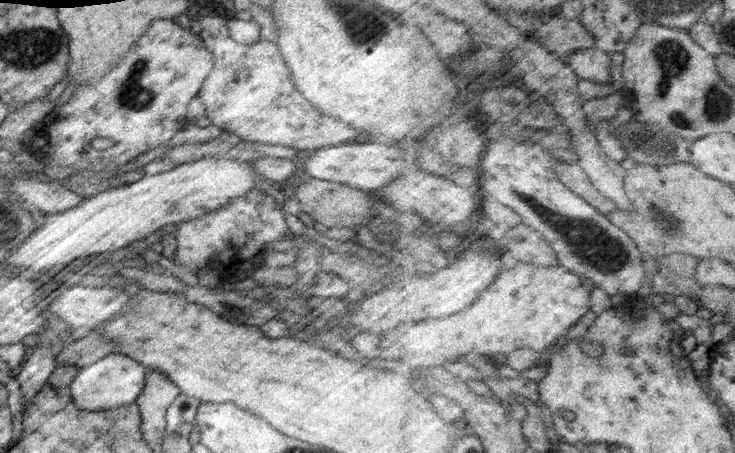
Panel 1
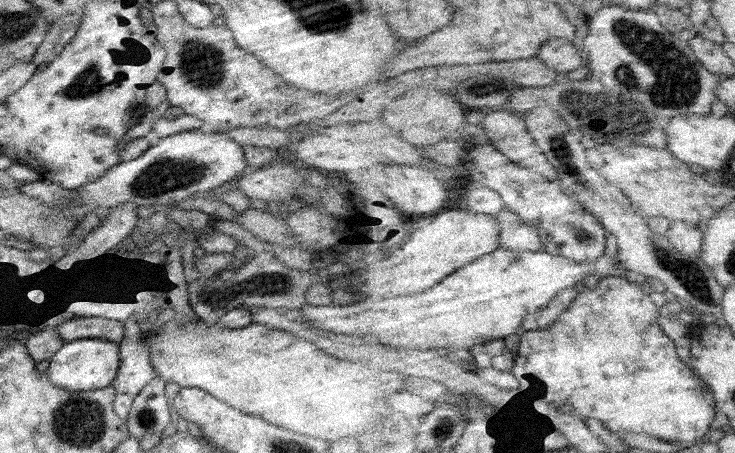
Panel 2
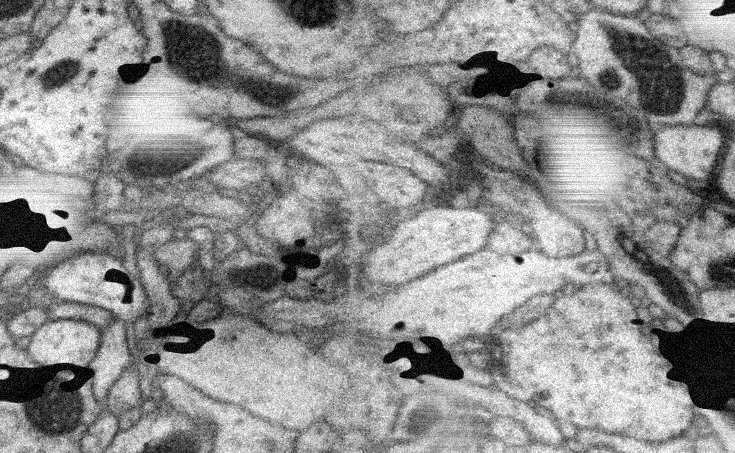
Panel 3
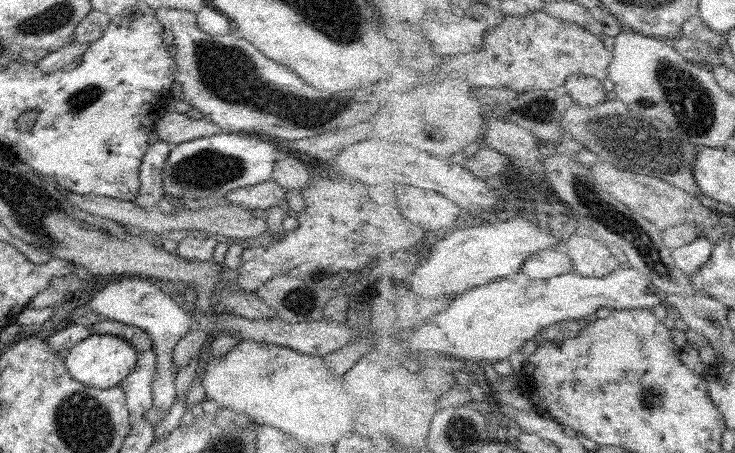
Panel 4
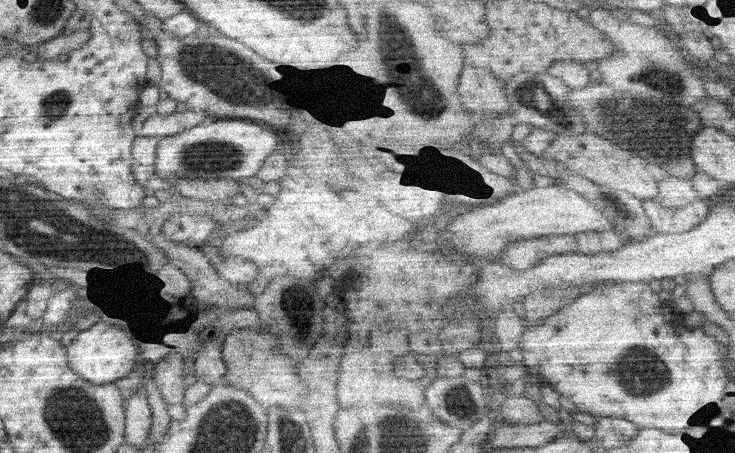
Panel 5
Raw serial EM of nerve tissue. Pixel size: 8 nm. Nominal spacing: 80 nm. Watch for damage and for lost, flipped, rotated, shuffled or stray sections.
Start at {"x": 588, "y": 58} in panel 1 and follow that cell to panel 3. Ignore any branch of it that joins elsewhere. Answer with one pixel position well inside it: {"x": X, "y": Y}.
{"x": 549, "y": 62}

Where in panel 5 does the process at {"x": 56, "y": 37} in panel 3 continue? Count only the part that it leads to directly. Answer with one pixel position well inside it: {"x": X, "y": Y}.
{"x": 69, "y": 124}

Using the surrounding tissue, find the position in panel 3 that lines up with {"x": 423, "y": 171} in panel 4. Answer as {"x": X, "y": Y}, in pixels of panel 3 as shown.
{"x": 390, "y": 150}

